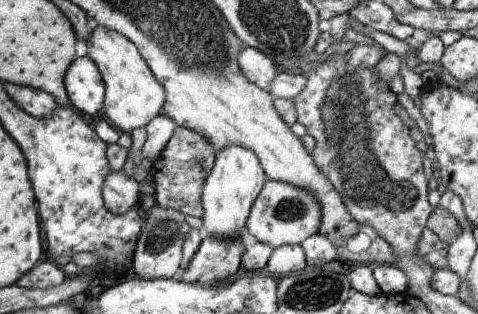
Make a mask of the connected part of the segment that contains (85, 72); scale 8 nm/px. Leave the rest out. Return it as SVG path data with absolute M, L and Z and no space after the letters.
M90 56L77 57L64 76L64 88L80 114L94 116L104 106L105 83Z

